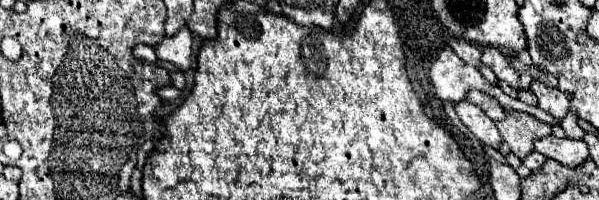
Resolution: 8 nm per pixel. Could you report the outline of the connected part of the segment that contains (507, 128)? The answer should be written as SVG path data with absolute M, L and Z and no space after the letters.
M506 110L506 118L496 122L496 128L510 146L512 154L516 154L520 160L532 152L532 140L552 134L550 124L544 124L532 114L520 110Z

